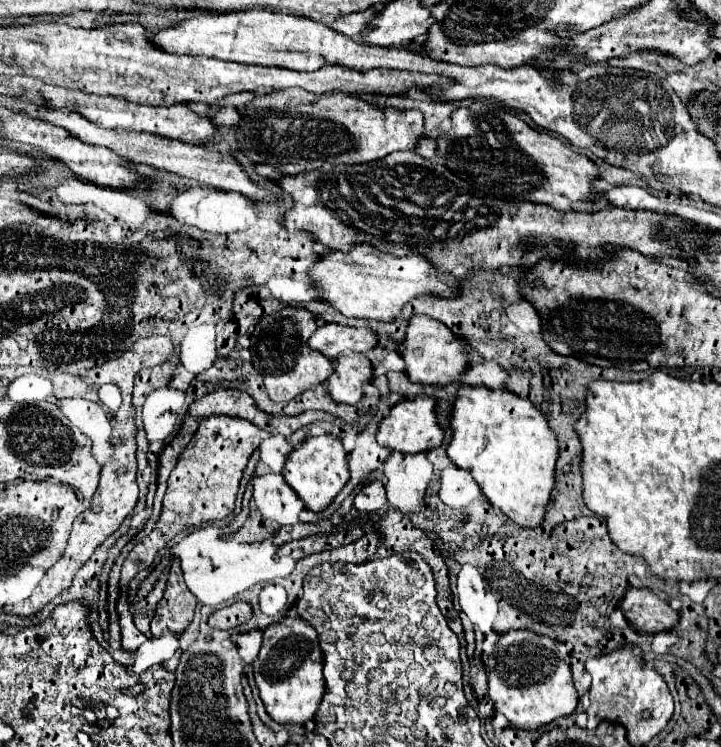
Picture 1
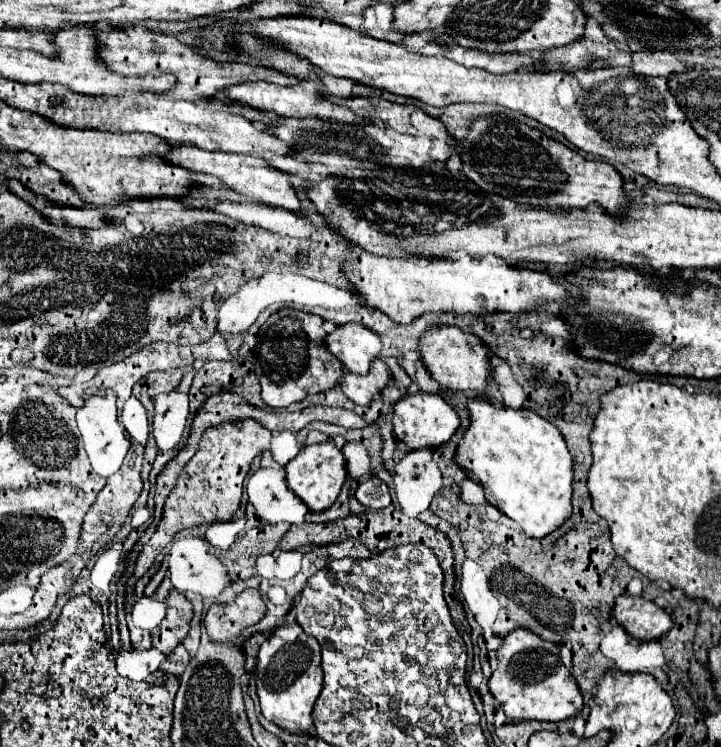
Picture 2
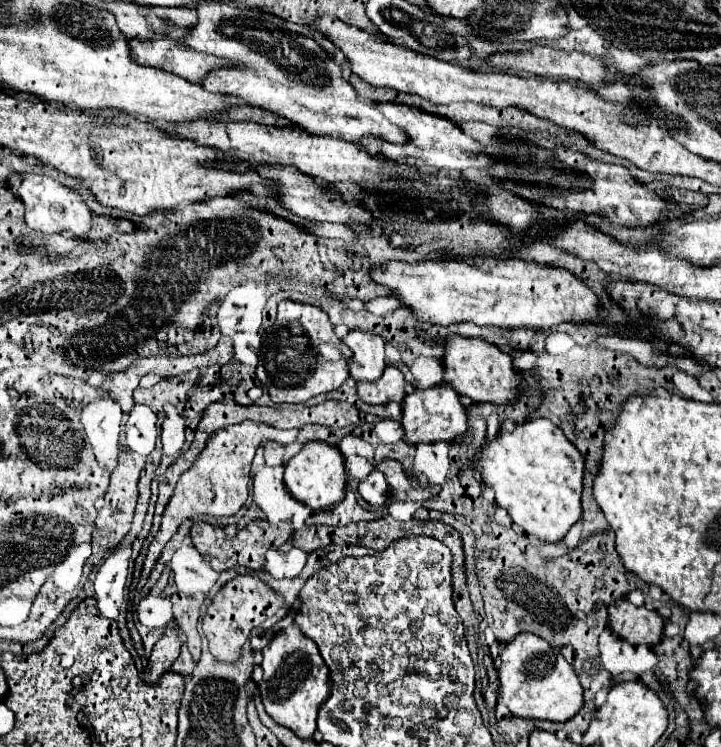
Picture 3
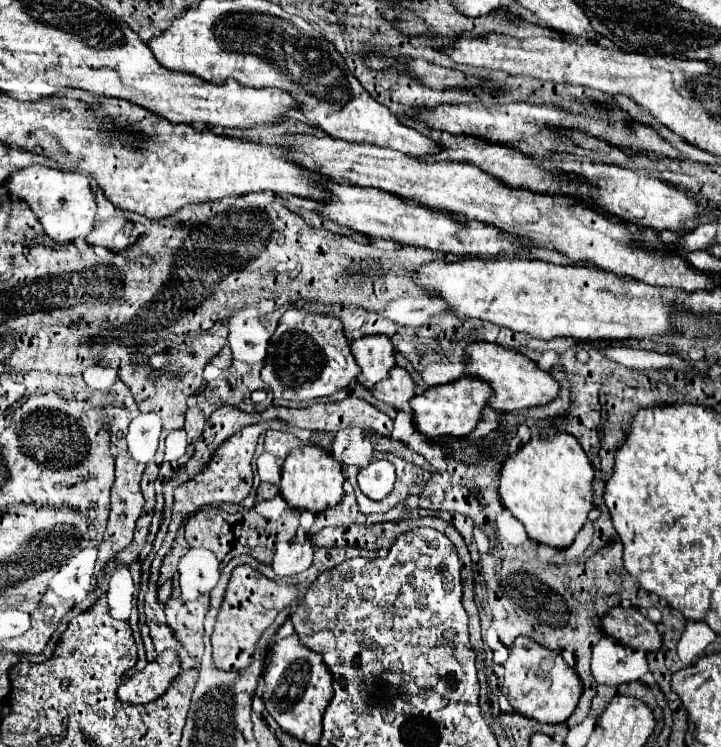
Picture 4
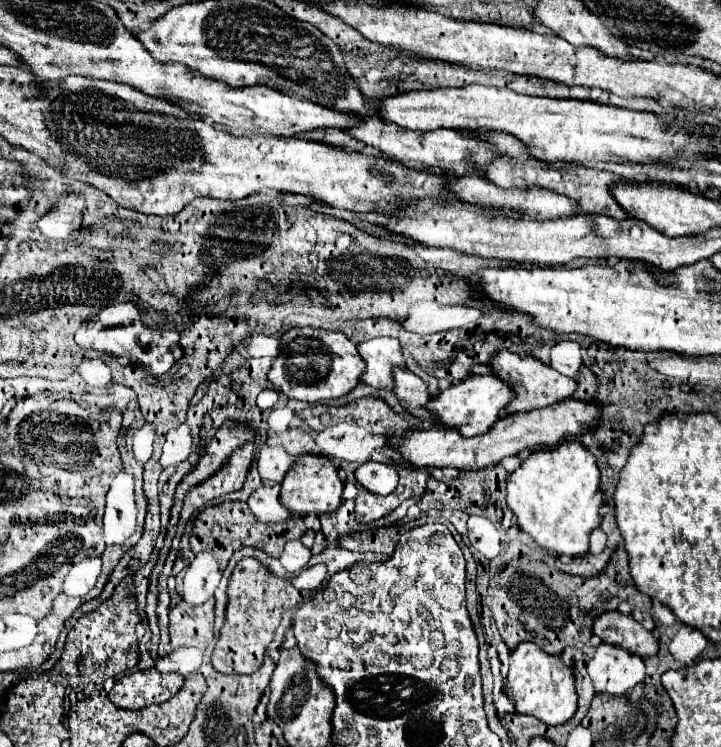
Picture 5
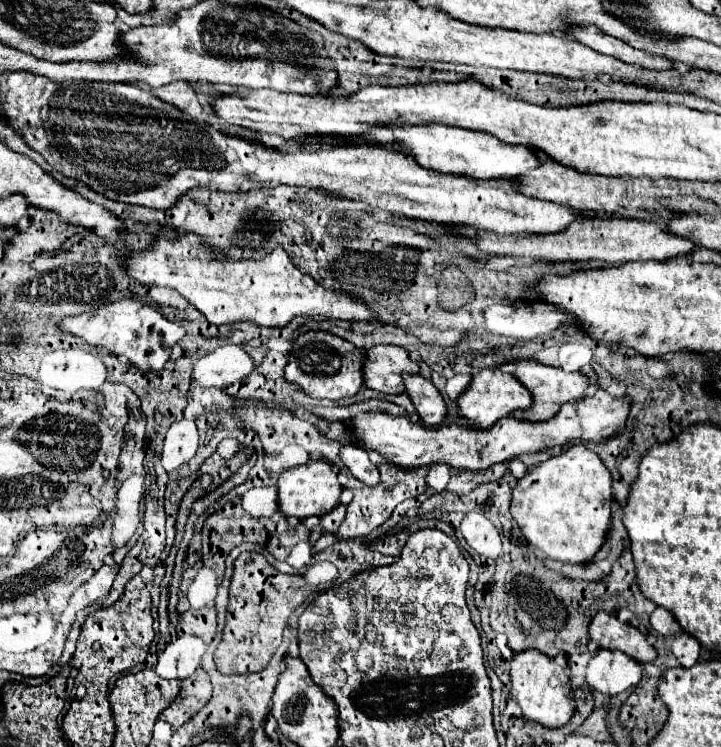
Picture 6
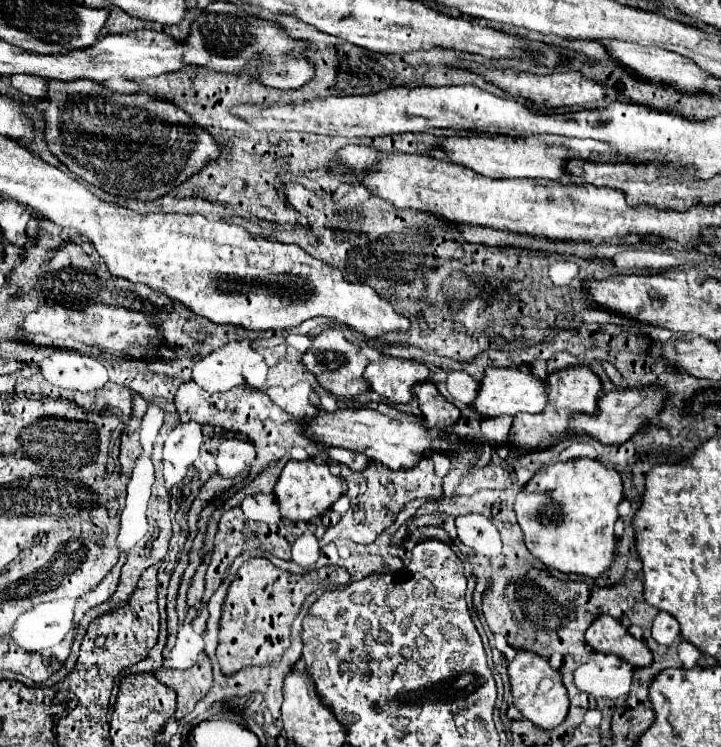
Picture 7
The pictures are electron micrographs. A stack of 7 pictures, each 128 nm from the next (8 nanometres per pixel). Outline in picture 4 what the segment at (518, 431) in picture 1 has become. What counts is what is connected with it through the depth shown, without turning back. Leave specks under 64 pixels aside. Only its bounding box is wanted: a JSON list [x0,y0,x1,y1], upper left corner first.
[498,432,594,548]

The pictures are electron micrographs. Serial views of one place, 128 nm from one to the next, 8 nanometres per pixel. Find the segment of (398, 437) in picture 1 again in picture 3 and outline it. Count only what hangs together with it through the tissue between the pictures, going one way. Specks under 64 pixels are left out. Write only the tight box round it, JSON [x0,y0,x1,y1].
[402,384,468,444]

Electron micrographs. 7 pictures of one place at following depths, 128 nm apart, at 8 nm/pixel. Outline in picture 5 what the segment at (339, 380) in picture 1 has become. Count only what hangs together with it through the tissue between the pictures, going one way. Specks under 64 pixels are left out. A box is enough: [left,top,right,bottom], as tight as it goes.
[392,368,432,418]

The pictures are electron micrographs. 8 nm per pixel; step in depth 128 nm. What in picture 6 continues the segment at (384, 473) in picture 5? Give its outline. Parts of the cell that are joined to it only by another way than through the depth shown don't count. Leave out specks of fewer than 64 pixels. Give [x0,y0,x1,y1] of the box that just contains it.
[340,448,380,486]

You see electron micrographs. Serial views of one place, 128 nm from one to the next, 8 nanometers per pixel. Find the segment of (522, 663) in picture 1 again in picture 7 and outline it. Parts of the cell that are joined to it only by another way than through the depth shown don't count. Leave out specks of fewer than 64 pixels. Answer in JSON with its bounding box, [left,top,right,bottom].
[508,650,568,730]

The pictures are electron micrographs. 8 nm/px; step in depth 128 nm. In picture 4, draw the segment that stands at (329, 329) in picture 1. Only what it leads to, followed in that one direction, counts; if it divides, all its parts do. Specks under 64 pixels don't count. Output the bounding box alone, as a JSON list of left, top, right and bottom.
[350,336,394,388]

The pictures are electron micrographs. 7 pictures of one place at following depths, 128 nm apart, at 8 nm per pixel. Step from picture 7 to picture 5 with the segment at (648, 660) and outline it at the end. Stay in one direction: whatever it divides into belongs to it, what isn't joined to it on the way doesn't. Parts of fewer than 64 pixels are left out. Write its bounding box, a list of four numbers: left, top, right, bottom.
[594,612,658,658]

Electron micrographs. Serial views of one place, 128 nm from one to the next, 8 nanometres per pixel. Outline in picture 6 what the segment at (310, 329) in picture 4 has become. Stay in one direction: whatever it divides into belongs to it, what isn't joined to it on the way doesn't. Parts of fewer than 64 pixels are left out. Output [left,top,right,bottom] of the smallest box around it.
[284,330,366,400]

